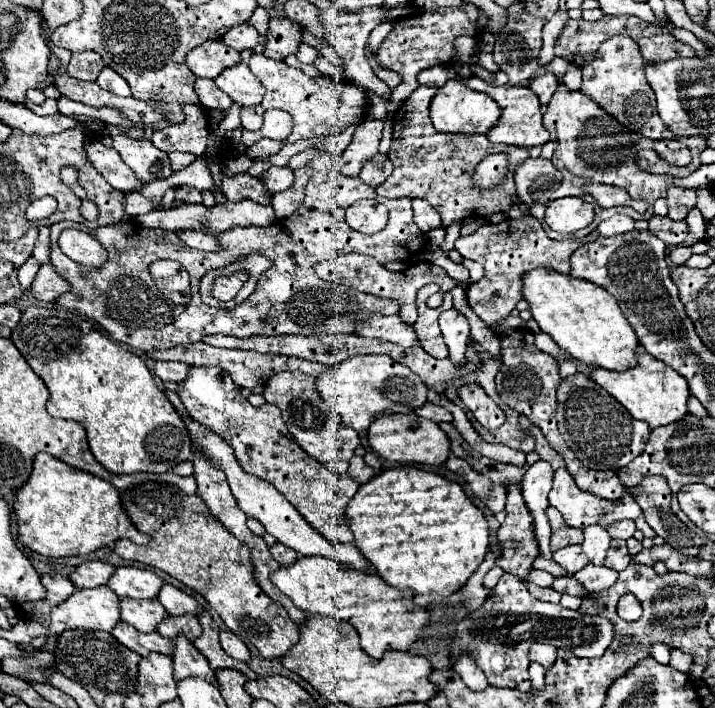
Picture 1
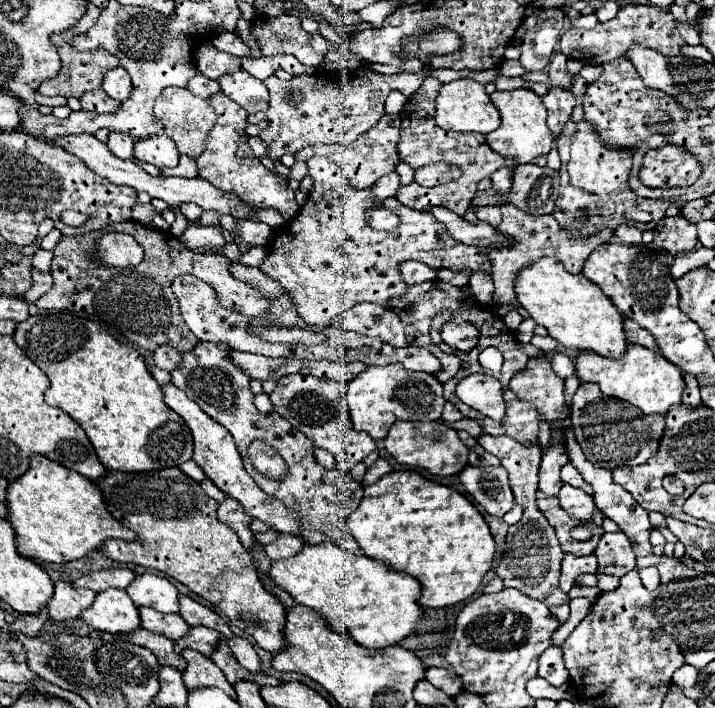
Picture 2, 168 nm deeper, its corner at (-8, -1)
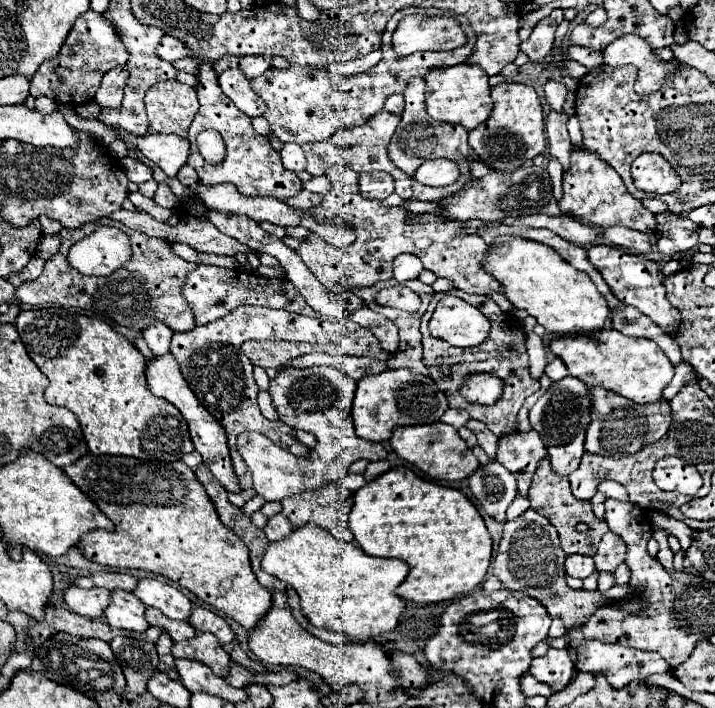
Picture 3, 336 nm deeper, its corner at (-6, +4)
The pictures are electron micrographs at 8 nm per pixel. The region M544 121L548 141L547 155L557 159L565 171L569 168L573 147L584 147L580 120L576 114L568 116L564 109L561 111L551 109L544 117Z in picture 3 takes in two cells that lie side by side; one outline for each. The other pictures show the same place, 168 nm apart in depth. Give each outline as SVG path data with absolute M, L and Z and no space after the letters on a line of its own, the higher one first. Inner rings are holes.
M551 109L544 117L548 141L547 155L551 155L552 159L557 159L563 171L569 168L570 153L573 149L568 132L569 117L564 109L561 111Z
M573 114L568 119L568 132L573 147L577 148L584 147L582 141L582 130L580 128L580 120L578 119L578 116L576 114Z

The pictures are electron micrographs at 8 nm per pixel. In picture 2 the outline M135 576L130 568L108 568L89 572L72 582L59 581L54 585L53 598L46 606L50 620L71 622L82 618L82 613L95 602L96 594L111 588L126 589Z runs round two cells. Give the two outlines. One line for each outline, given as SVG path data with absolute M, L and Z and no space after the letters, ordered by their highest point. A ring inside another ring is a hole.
M130 568L101 569L84 574L72 581L72 585L91 589L95 594L99 594L111 588L126 589L135 579L135 576Z
M59 581L53 587L53 598L46 606L49 618L56 622L71 622L82 618L82 613L90 609L96 594L91 589L75 587L72 582Z

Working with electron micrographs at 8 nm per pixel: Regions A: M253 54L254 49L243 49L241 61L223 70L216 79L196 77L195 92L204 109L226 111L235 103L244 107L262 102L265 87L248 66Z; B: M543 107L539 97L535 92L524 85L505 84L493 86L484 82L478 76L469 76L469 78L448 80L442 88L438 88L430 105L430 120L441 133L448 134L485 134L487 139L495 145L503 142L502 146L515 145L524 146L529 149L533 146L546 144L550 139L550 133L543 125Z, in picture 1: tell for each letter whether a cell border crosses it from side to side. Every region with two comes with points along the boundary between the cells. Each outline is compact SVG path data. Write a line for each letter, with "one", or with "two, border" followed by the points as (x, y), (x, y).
A: two, border (214, 79), (214, 83), (236, 102)
B: two, border (461, 81), (472, 89), (486, 93), (500, 108), (500, 116), (488, 130), (487, 134)

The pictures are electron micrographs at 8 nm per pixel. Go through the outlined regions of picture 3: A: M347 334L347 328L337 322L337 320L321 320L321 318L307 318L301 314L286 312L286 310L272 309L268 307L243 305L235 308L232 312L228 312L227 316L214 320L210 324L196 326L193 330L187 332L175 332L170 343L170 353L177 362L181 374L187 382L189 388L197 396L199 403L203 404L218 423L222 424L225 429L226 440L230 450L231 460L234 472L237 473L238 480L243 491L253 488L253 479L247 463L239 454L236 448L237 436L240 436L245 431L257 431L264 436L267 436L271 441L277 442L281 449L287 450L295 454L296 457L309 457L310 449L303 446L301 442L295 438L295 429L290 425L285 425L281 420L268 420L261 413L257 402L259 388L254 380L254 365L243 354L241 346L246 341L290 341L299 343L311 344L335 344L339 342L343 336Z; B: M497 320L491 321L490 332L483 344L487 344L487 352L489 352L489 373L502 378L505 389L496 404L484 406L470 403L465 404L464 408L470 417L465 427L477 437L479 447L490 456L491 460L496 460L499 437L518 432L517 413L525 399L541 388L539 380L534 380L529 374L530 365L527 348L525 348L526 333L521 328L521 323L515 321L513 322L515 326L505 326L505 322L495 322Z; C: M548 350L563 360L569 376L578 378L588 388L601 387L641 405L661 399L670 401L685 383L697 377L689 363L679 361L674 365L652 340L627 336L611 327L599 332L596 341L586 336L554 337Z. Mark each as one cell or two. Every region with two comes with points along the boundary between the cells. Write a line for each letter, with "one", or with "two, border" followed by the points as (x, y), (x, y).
A: one
B: two, border (470, 418), (473, 417), (482, 421), (498, 437)
C: two, border (674, 365), (674, 374), (662, 390), (663, 398)

